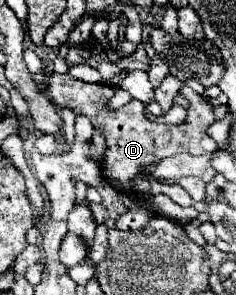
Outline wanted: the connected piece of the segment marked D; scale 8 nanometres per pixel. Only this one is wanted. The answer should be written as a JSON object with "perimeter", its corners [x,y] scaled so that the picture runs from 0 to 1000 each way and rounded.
{"perimeter":[[[216,247],[208,254],[208,295],[199,295],[216,336],[250,363],[301,363],[318,383],[369,390],[403,431],[419,431],[453,471],[453,525],[436,553],[436,593],[483,637],[555,647],[555,607],[597,593],[614,600],[614,580],[631,559],[665,553],[674,539],[699,539],[742,519],[809,519],[809,525],[860,525],[903,519],[928,505],[928,492],[877,458],[886,424],[903,424],[911,383],[894,349],[877,349],[843,315],[826,315],[809,295],[775,295],[767,322],[792,336],[792,403],[758,424],[725,417],[657,417],[631,410],[606,383],[606,349],[555,342],[530,363],[496,376],[462,376],[458,346],[483,325],[483,298],[449,285],[352,281],[335,268],[309,268],[292,247]]]}

